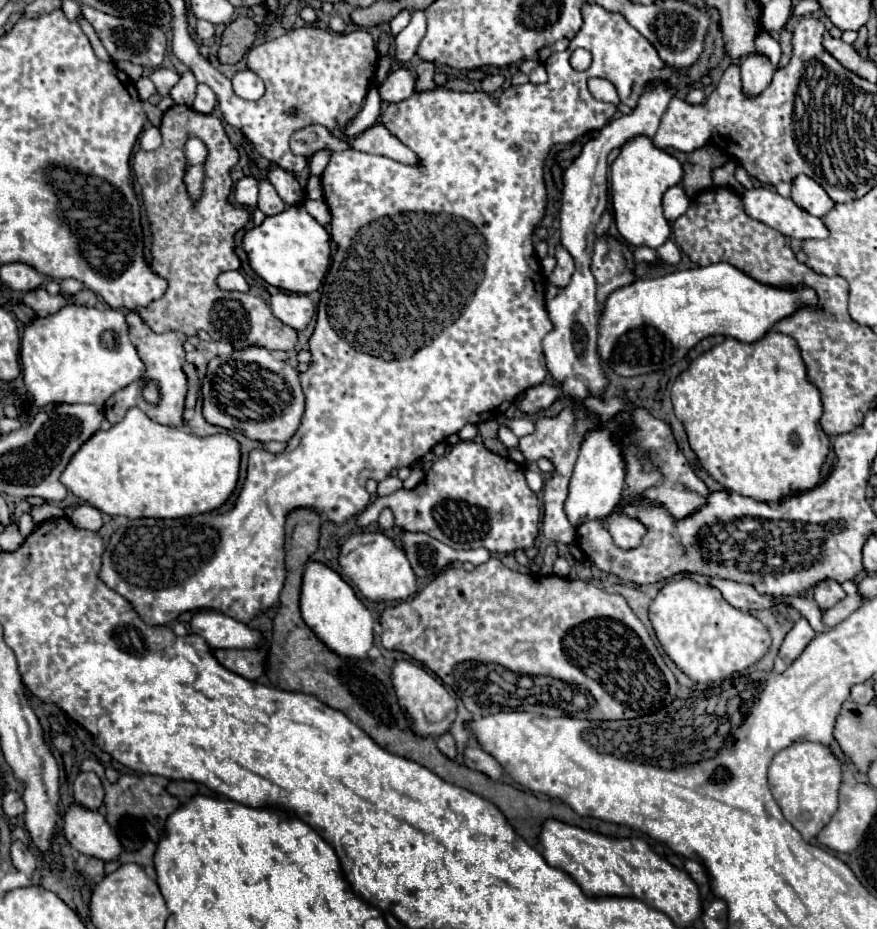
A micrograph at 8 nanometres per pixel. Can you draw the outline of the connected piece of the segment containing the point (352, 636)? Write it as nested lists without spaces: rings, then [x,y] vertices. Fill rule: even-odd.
[[[308,560],[302,578],[302,592],[300,592],[300,612],[304,622],[318,634],[318,638],[336,654],[346,658],[366,658],[368,650],[374,642],[374,618],[370,610],[358,600],[356,592],[348,582],[342,580],[338,572],[330,566]]]

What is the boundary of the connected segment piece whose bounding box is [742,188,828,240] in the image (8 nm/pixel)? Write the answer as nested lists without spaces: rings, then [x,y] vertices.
[[[770,188],[746,190],[742,194],[742,202],[744,212],[750,218],[778,230],[788,238],[828,238],[828,230],[822,218],[816,218],[806,210],[800,210],[790,198],[784,198]]]

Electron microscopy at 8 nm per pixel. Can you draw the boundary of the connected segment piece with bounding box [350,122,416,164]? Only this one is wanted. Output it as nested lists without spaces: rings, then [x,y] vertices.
[[[376,122],[362,134],[350,138],[350,146],[368,154],[382,154],[404,164],[416,164],[416,156],[408,150],[382,122]]]

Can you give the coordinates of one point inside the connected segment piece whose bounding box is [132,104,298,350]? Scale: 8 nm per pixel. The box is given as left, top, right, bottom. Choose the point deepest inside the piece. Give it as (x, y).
(191, 245)

